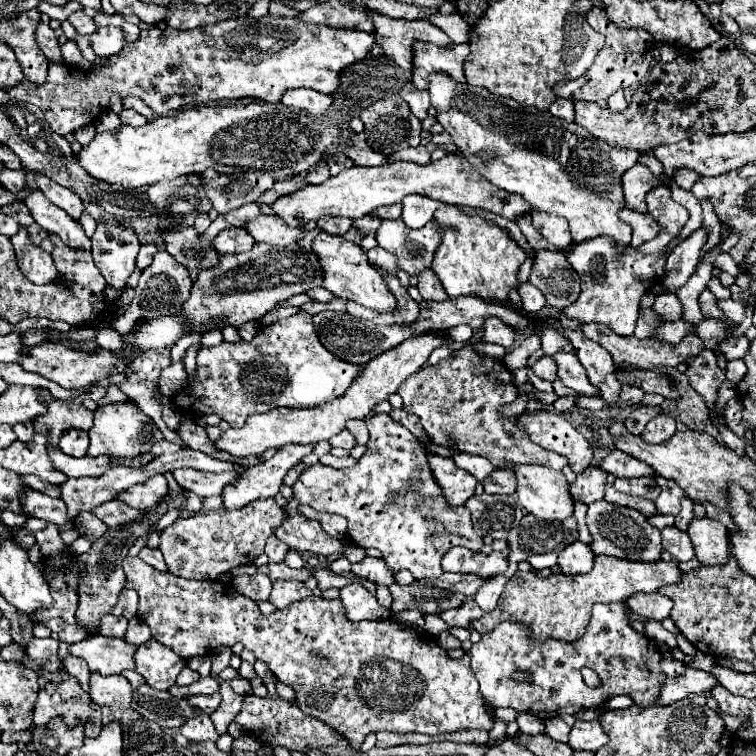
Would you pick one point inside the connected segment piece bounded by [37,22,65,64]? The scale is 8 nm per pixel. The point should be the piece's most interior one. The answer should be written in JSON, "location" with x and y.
{"location":[46,38]}

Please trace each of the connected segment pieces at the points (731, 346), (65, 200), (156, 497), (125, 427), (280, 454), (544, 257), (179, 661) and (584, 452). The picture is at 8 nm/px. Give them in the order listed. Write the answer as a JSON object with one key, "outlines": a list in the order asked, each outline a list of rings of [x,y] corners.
{"outlines":[[[[743,334],[737,336],[737,338],[729,336],[729,338],[725,338],[725,340],[721,340],[721,342],[717,344],[717,350],[721,350],[721,354],[723,354],[727,360],[743,358],[745,352],[749,350],[749,340],[747,340],[747,336],[743,336]]],[[[37,174],[37,188],[47,196],[47,200],[51,200],[59,208],[63,208],[71,218],[79,218],[83,214],[81,198],[75,192],[71,192],[69,188],[63,188],[63,186],[55,184],[51,178],[39,176],[39,174]]],[[[163,474],[159,476],[151,476],[147,482],[139,484],[139,486],[131,486],[131,490],[127,488],[127,492],[119,492],[119,496],[115,496],[115,500],[125,502],[131,508],[137,510],[147,510],[151,508],[151,504],[155,506],[159,500],[163,500],[163,496],[167,496],[169,486]]],[[[117,402],[117,404],[101,404],[95,410],[89,438],[91,438],[91,444],[89,444],[91,456],[105,454],[111,458],[133,458],[143,452],[149,452],[153,444],[163,440],[163,434],[157,426],[151,424],[149,416],[139,412],[139,408],[135,408],[129,402]]],[[[289,444],[277,450],[271,460],[259,462],[257,466],[243,472],[237,484],[231,484],[223,490],[223,508],[237,510],[247,506],[257,498],[271,498],[279,492],[285,474],[303,460],[303,456],[311,454],[315,444]]],[[[551,250],[535,252],[529,282],[537,286],[543,292],[547,304],[557,310],[563,310],[573,304],[581,290],[579,276],[567,262],[567,256],[563,252]]],[[[153,638],[135,650],[135,672],[139,672],[151,688],[169,690],[183,666],[185,660],[181,656]]],[[[535,412],[521,414],[519,428],[525,428],[535,444],[545,450],[557,452],[569,460],[575,474],[581,474],[593,460],[591,444],[583,434],[579,434],[561,414]]]]}

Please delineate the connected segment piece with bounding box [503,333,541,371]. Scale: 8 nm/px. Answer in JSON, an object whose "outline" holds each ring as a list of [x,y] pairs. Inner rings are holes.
{"outline":[[[533,333],[510,353],[503,358],[504,364],[509,370],[516,370],[527,366],[527,358],[541,348],[541,343],[537,334]]]}

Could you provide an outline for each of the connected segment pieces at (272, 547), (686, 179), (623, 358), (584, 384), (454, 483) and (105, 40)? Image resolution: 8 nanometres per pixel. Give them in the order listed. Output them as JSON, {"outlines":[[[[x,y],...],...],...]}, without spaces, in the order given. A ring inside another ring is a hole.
{"outlines":[[[[271,536],[271,538],[267,540],[267,546],[265,546],[265,554],[269,556],[269,562],[283,562],[287,552],[289,552],[287,544],[283,544],[281,540],[275,540],[275,536]]],[[[677,170],[677,174],[675,174],[675,182],[677,182],[677,186],[681,186],[683,190],[689,190],[689,188],[695,184],[697,178],[699,178],[699,176],[693,174],[693,172],[689,172],[689,170]]],[[[595,322],[585,324],[585,326],[583,326],[583,332],[585,332],[587,338],[595,340],[595,342],[601,344],[605,350],[609,350],[615,362],[619,362],[619,364],[629,364],[629,366],[635,366],[635,368],[639,368],[639,370],[655,370],[655,368],[659,368],[659,366],[677,368],[677,366],[685,364],[687,358],[697,356],[697,354],[703,350],[701,338],[697,338],[697,336],[693,336],[693,334],[685,336],[679,344],[669,344],[669,342],[661,342],[661,340],[639,340],[639,338],[635,338],[635,336],[623,338],[623,336],[617,336],[615,332],[611,332],[607,326],[595,324]]],[[[559,352],[553,358],[555,358],[557,368],[559,368],[557,374],[567,388],[571,388],[583,396],[599,396],[599,390],[587,380],[585,368],[583,368],[583,364],[579,364],[579,358],[575,354]]],[[[429,454],[427,462],[431,464],[431,472],[435,472],[435,482],[443,488],[443,498],[451,506],[463,506],[467,498],[475,494],[477,480],[461,470],[453,458],[441,458],[437,454]]],[[[97,28],[89,36],[89,42],[97,56],[113,56],[125,46],[121,28]]]]}

